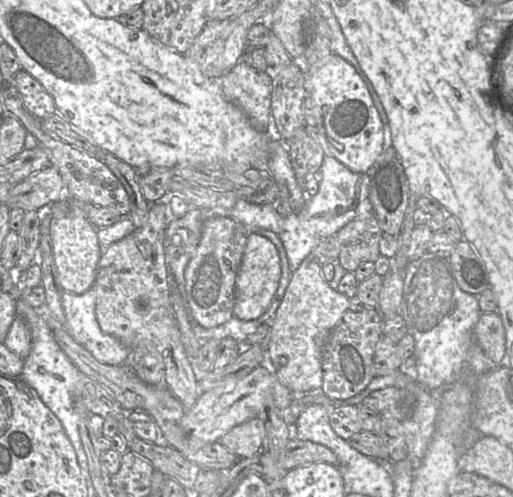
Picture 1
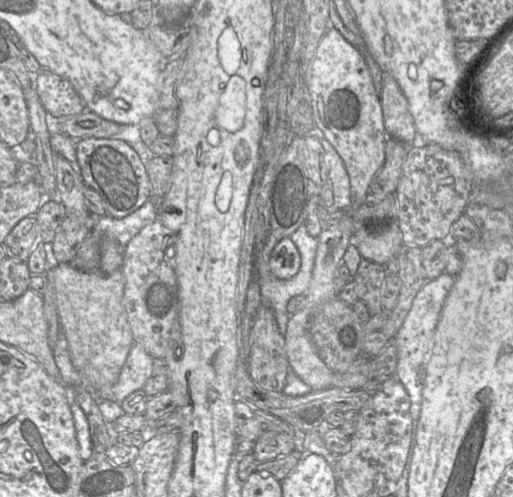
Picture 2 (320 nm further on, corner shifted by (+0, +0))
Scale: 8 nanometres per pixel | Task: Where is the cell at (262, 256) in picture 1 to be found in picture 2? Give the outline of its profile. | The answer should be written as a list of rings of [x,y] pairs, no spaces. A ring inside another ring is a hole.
[[[289,237],[281,239],[270,255],[271,273],[278,279],[287,280],[298,273],[300,265],[300,253],[294,242]]]

